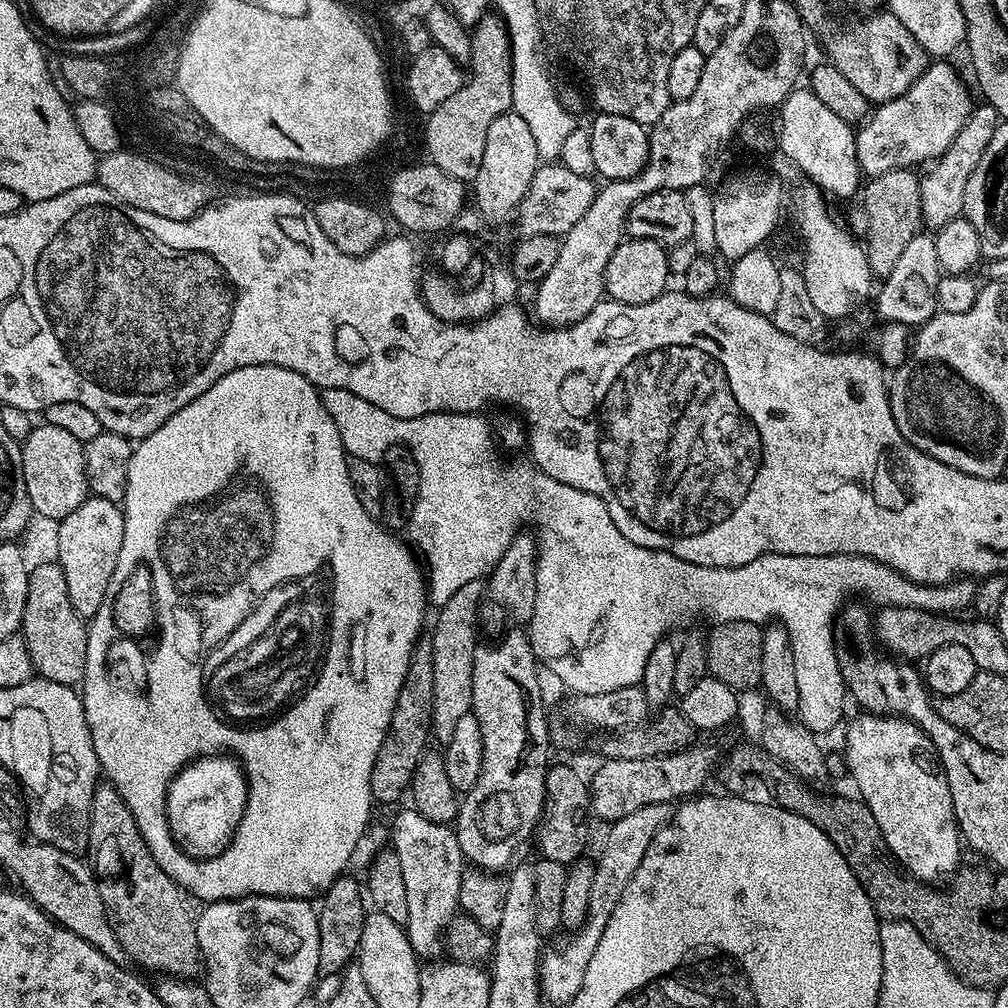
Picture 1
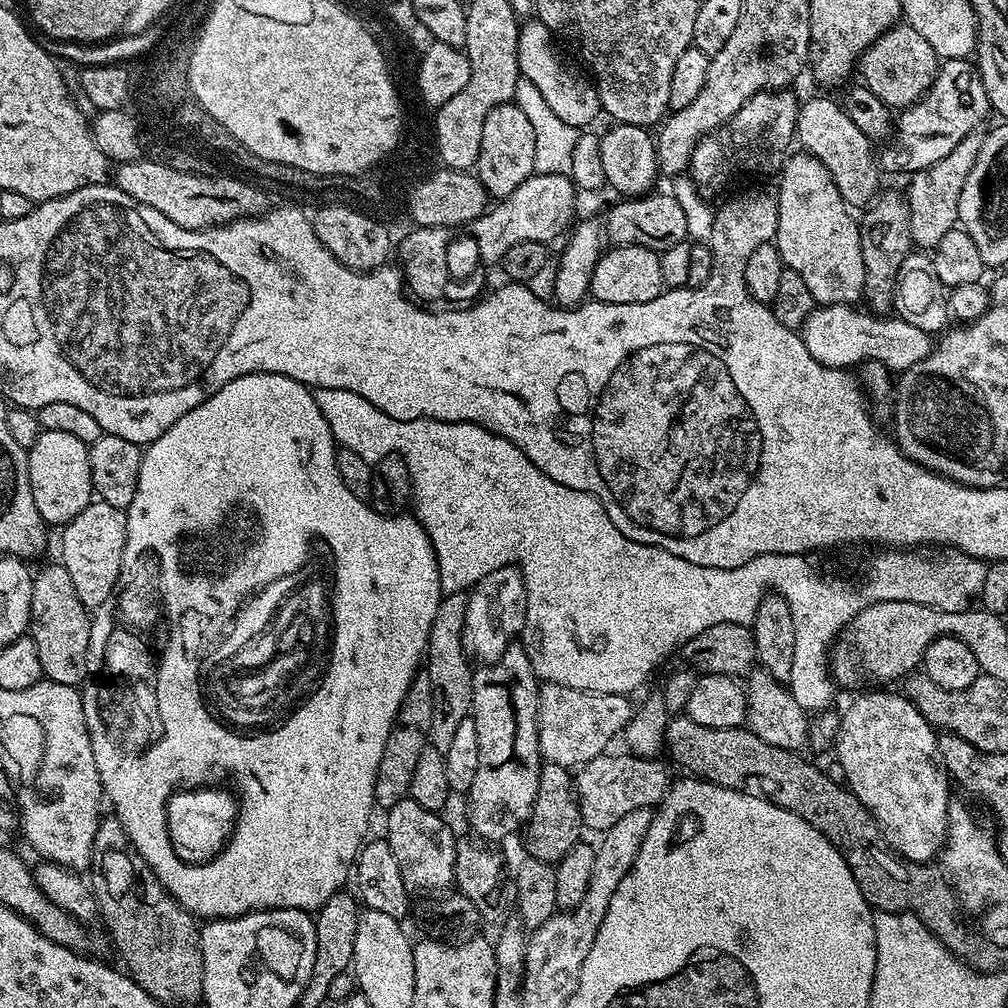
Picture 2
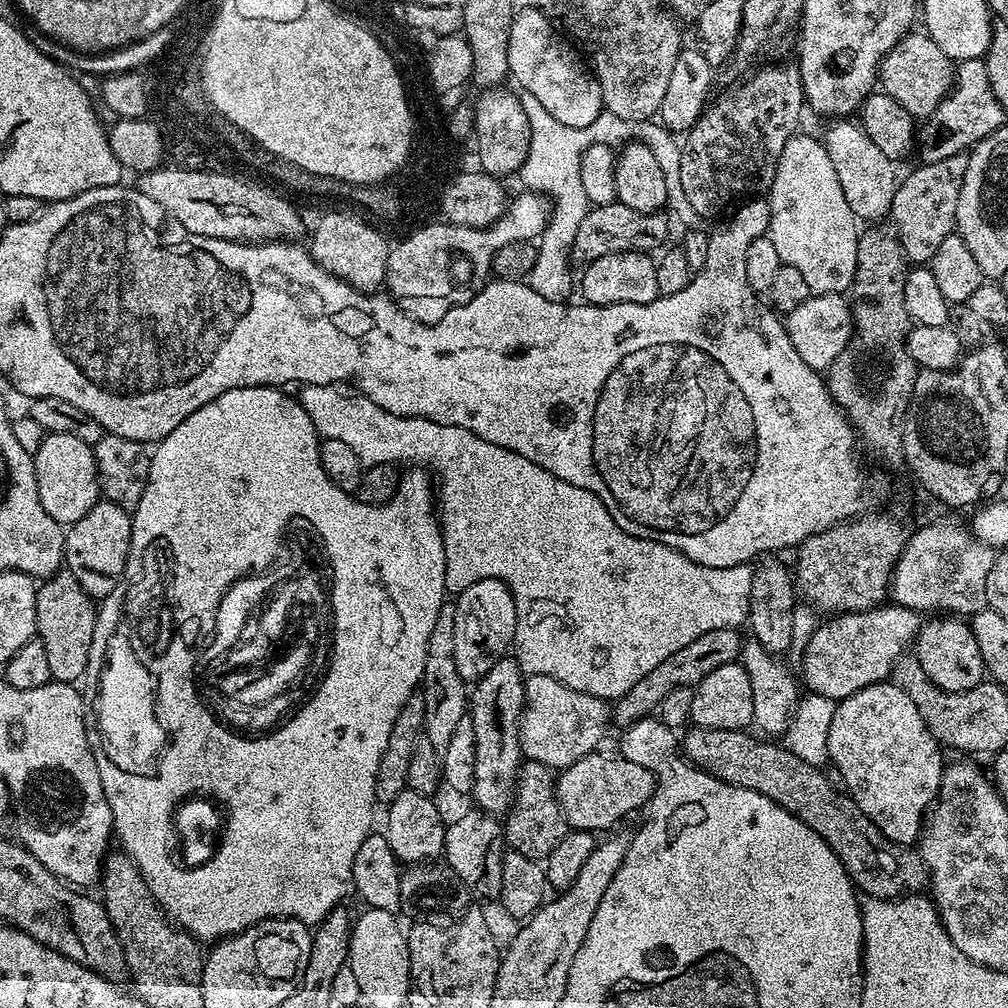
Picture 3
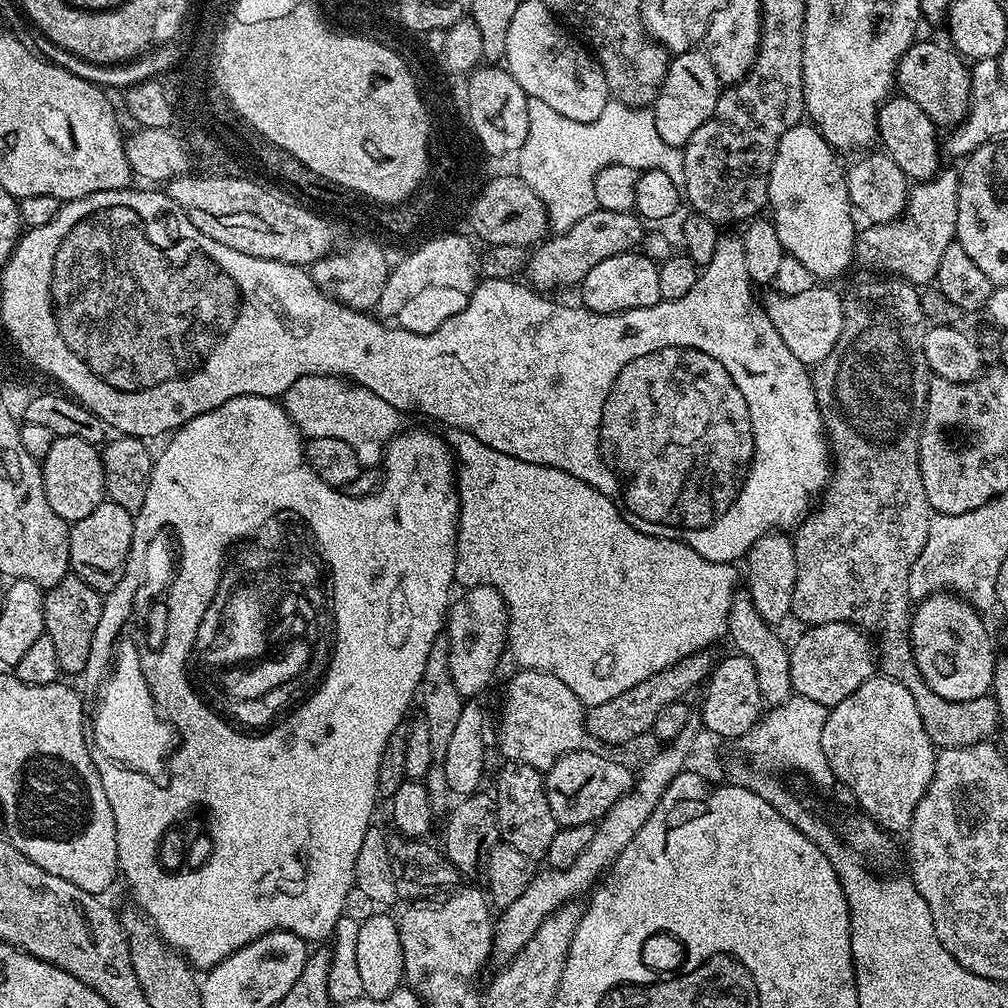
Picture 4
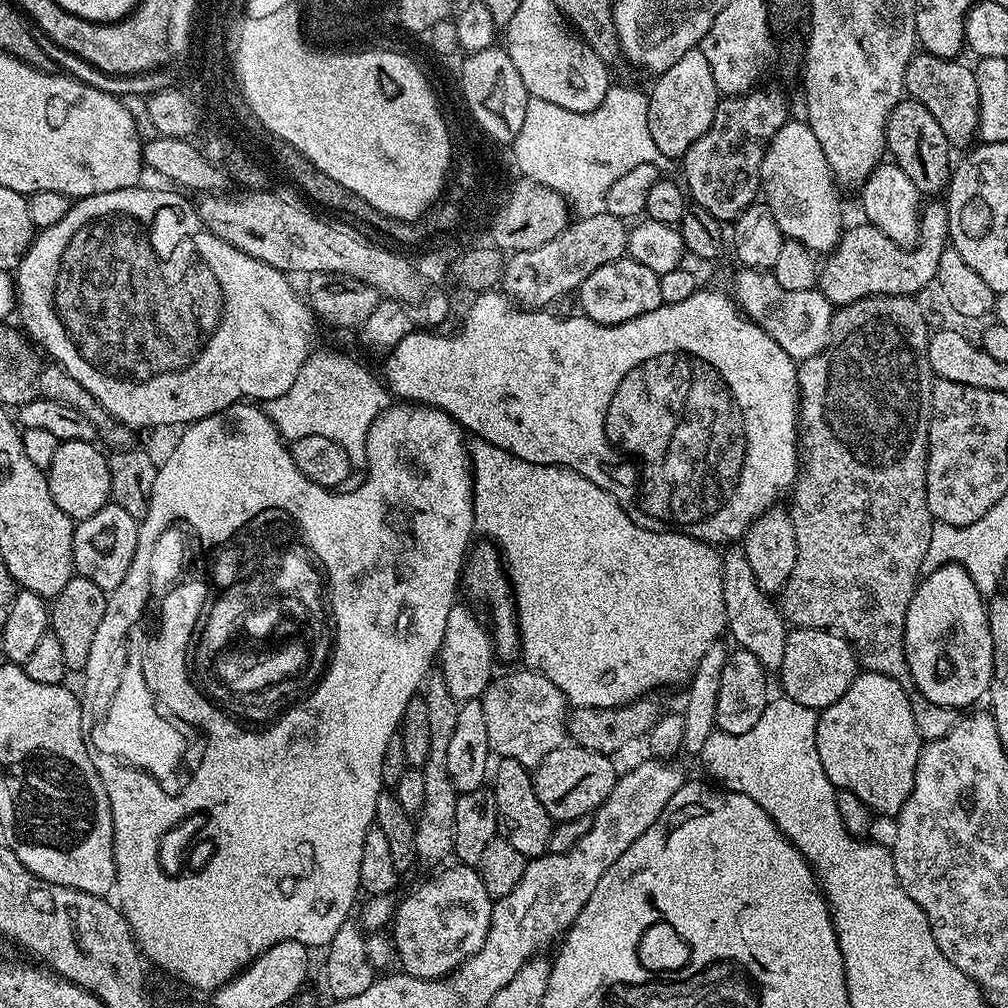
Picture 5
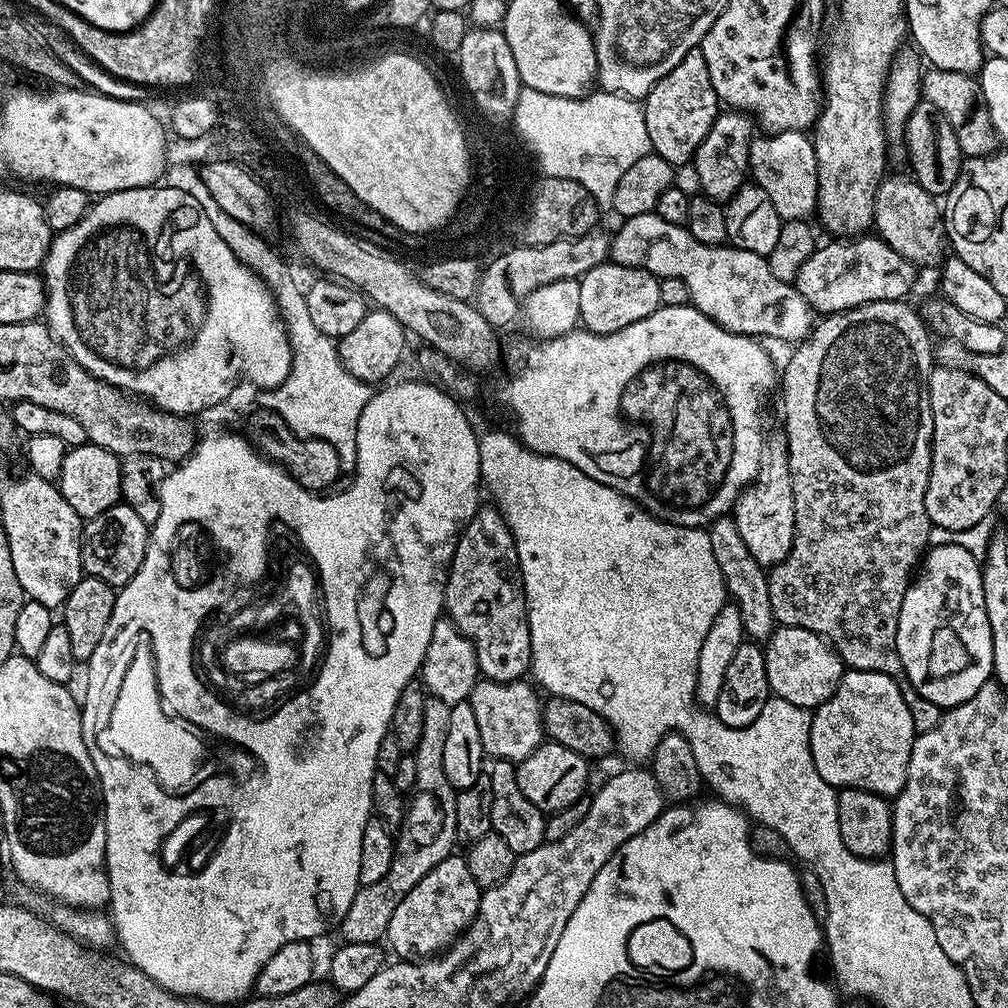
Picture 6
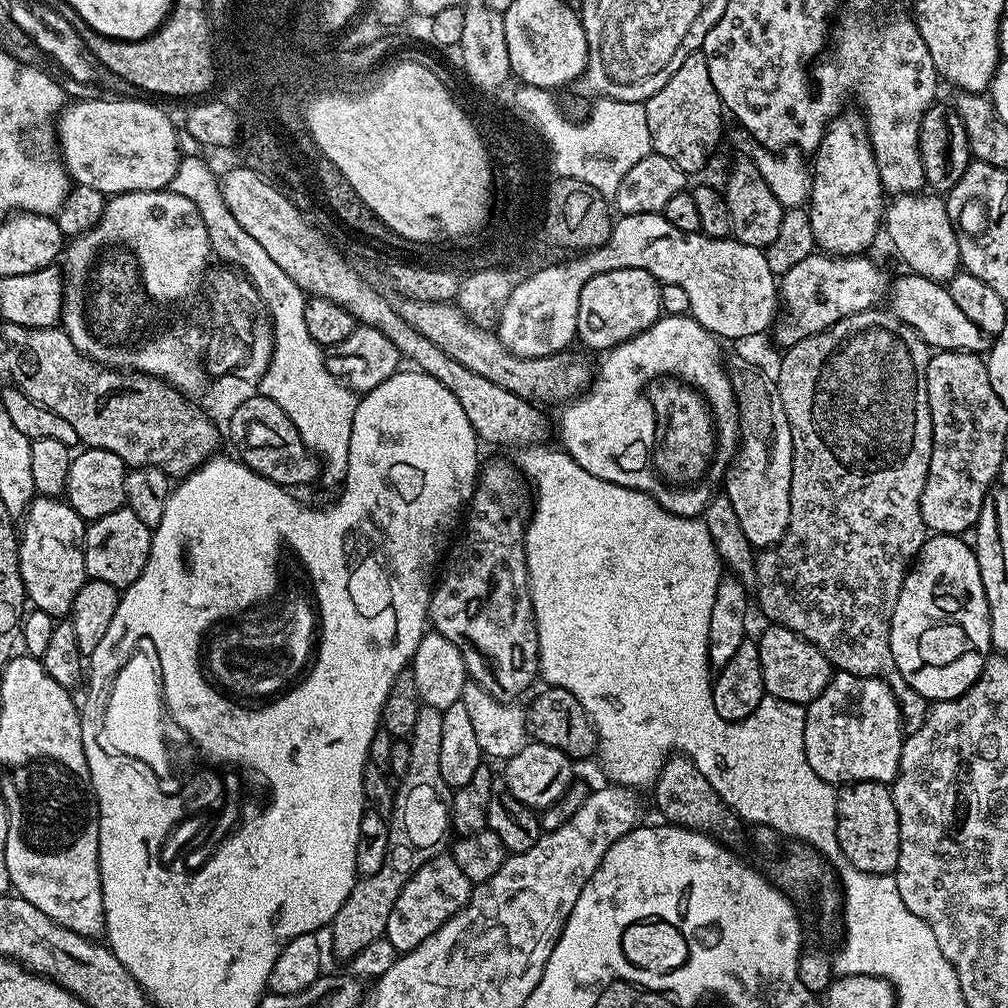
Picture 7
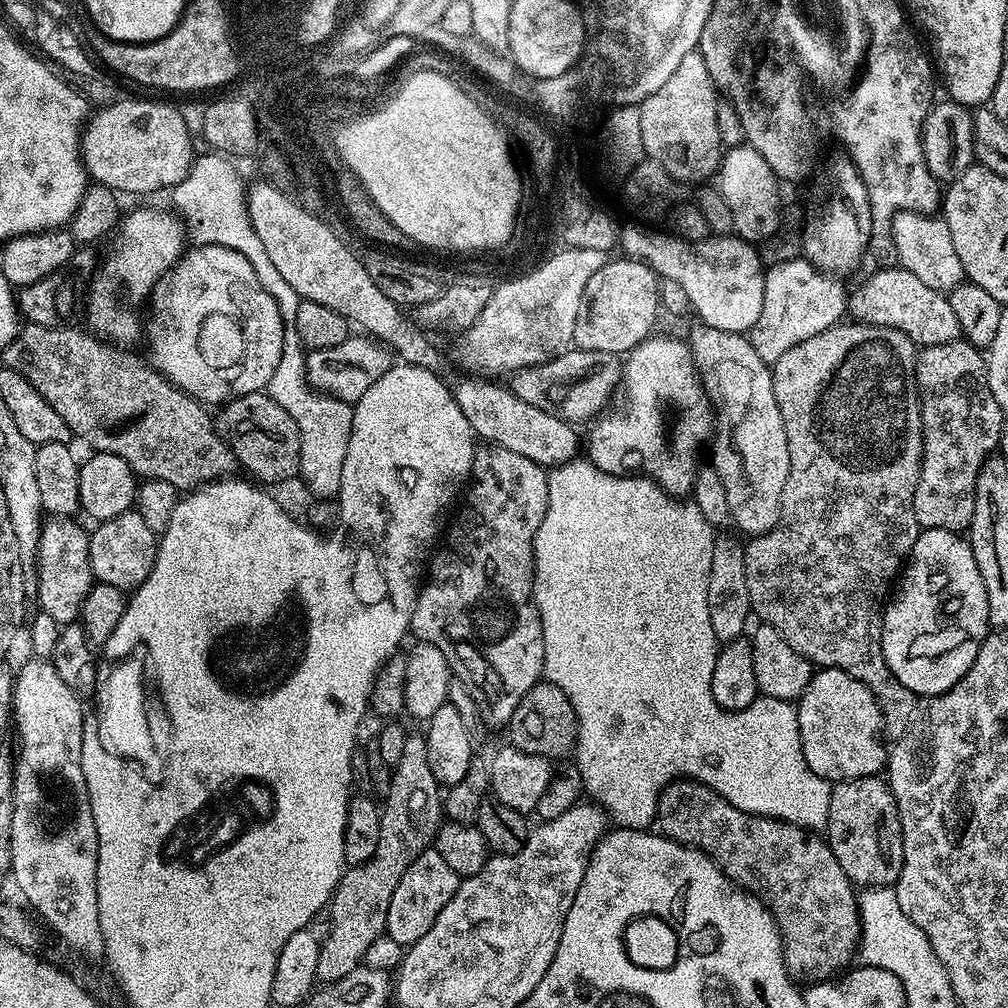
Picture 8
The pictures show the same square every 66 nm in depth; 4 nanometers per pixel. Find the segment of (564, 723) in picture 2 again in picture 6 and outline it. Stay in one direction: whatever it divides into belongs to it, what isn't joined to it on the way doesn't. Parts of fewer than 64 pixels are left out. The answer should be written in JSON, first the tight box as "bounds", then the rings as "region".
{"bounds":[468,678,544,764],"region":[[[483,678],[477,681],[468,703],[474,710],[487,757],[517,764],[540,747],[544,740],[543,705],[537,693],[539,694],[539,691],[526,680],[508,684]]]}

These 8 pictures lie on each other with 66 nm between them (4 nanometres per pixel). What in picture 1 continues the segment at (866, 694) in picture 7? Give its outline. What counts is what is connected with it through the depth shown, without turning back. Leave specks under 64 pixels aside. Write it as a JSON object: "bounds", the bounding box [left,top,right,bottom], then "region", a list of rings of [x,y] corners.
{"bounds":[844,714,962,885],"region":[[[860,714],[844,736],[844,760],[860,791],[857,792],[859,799],[864,801],[870,814],[874,814],[874,822],[878,822],[878,830],[882,830],[882,838],[901,868],[915,880],[923,880],[926,884],[935,885],[940,882],[936,880],[946,879],[960,864],[962,837],[956,824],[950,786],[928,733],[903,716]]]}

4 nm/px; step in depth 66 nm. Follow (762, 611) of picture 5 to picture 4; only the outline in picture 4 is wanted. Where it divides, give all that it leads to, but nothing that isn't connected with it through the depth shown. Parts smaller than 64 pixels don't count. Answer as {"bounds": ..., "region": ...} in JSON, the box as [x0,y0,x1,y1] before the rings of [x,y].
{"bounds":[727,591,794,706],"region":[[[737,591],[732,597],[730,618],[728,619],[727,635],[732,636],[732,644],[737,653],[750,658],[754,666],[754,674],[758,677],[758,690],[762,690],[765,705],[775,706],[786,703],[794,695],[790,682],[789,645],[779,636],[777,629],[766,623],[762,614],[754,610],[754,602],[747,591]]]}

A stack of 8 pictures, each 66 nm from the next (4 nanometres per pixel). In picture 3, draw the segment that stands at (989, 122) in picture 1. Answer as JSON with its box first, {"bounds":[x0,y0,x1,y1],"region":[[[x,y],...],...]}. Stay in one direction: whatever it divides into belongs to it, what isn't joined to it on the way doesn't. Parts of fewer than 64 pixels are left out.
{"bounds":[890,152,967,266],"region":[[[963,152],[942,162],[921,163],[908,177],[896,185],[896,199],[890,213],[896,219],[895,235],[900,241],[905,261],[916,266],[927,265],[934,258],[938,246],[947,236],[953,235],[958,210],[958,194],[962,194],[962,182],[966,178],[967,155]]]}

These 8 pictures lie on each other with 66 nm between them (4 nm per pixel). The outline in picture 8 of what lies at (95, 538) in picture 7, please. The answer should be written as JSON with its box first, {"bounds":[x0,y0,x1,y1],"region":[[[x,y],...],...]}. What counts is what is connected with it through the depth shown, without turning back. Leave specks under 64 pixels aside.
{"bounds":[88,510,158,594],"region":[[[135,510],[123,512],[118,514],[118,518],[99,521],[93,528],[96,529],[91,529],[88,538],[93,577],[99,583],[114,586],[126,594],[142,586],[142,582],[150,578],[150,570],[154,570],[158,547],[157,533],[146,526],[142,514]]]}

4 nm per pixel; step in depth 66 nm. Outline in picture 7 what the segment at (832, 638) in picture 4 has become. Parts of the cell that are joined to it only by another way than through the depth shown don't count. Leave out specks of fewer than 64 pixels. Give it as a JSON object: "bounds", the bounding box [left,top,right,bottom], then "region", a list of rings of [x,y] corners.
{"bounds":[758,624,834,705],"region":[[[780,624],[768,626],[758,636],[758,658],[762,658],[762,682],[764,691],[771,699],[785,700],[795,704],[809,705],[826,686],[834,675],[834,669],[822,650],[802,638],[797,632],[783,628]]]}

